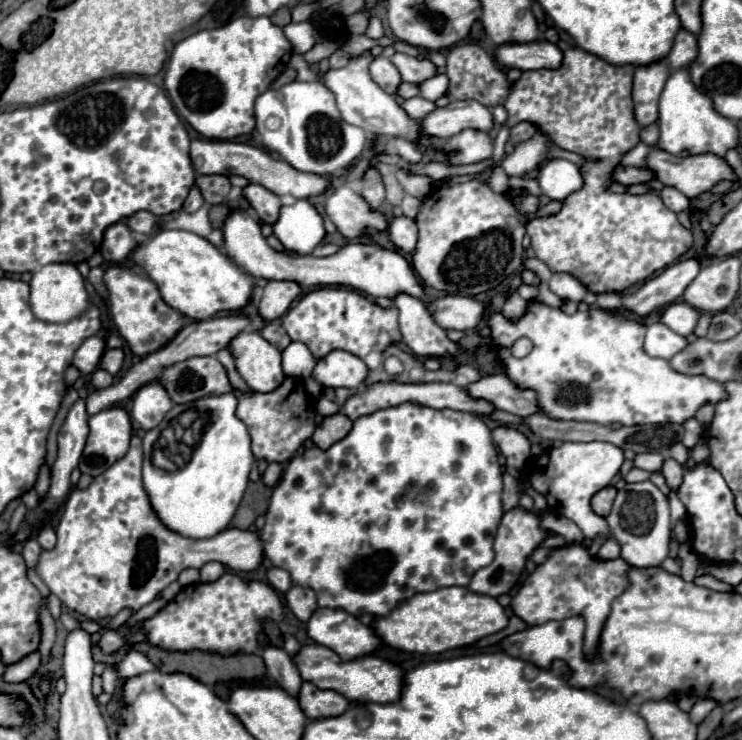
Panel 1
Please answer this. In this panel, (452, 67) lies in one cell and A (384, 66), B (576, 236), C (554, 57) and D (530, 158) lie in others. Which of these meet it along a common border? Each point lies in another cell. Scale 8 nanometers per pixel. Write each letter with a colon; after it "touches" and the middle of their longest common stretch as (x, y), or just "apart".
A: apart
B: touches (508, 94)
C: touches (497, 63)
D: apart

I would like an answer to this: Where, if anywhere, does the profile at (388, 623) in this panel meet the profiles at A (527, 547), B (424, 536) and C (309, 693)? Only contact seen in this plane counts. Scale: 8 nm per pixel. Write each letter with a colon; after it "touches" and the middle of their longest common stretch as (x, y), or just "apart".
A: touches (479, 593)
B: touches (419, 593)
C: apart

